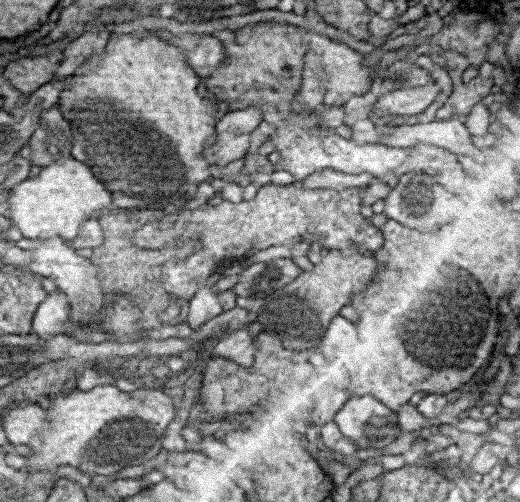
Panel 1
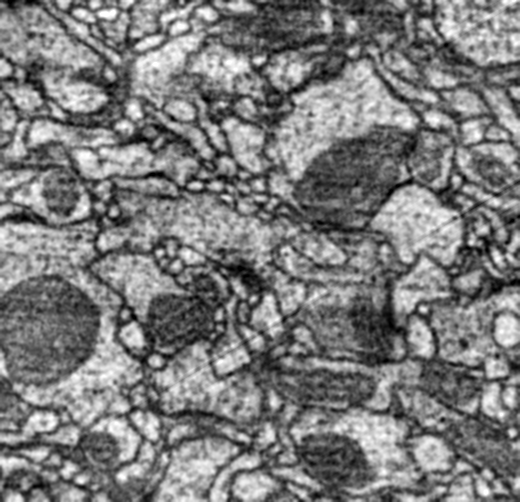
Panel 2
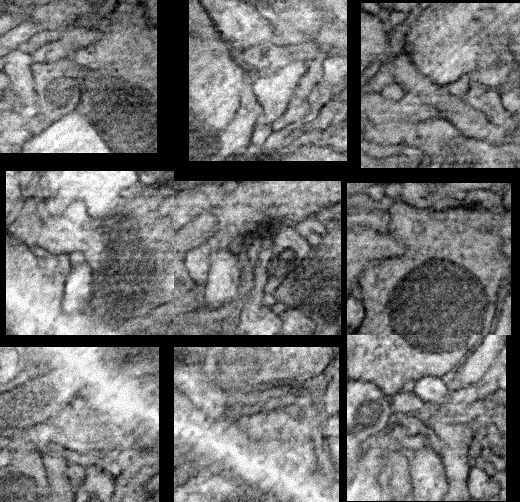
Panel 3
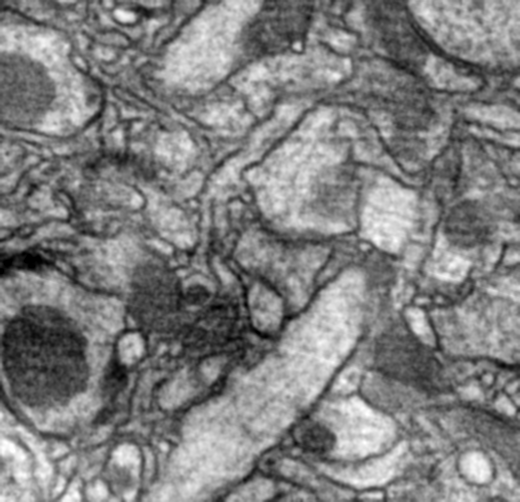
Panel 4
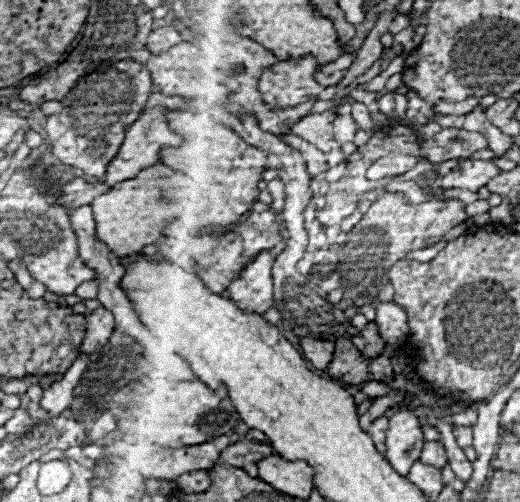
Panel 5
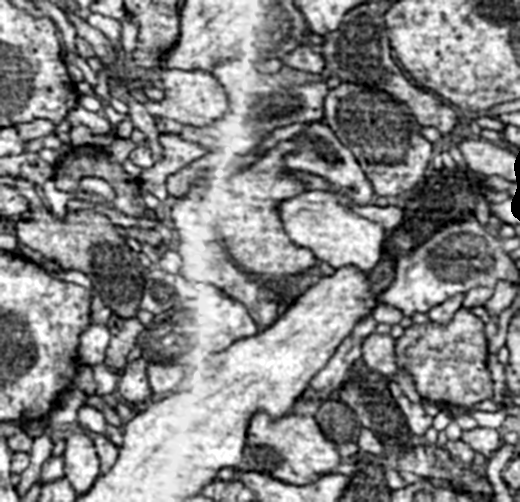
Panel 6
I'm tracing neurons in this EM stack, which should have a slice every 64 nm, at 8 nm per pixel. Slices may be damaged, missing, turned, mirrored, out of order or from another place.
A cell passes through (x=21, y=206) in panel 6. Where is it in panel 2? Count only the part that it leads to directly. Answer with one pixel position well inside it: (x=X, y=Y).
(x=176, y=161)

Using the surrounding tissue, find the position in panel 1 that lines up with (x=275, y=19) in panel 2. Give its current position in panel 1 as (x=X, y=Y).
(x=219, y=5)

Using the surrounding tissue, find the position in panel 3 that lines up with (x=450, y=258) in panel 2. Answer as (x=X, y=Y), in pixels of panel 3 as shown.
(x=53, y=209)

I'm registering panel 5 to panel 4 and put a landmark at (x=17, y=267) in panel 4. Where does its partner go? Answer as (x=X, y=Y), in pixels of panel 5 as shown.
(x=498, y=232)

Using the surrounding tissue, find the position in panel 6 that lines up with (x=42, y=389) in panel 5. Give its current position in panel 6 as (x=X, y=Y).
(x=435, y=414)

